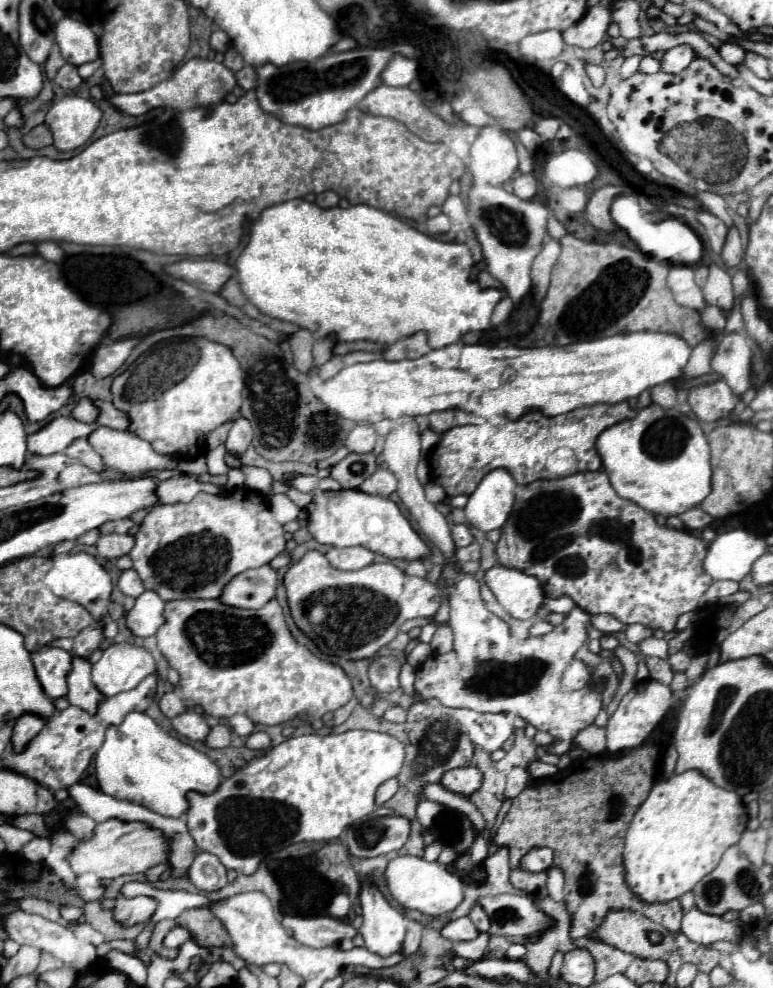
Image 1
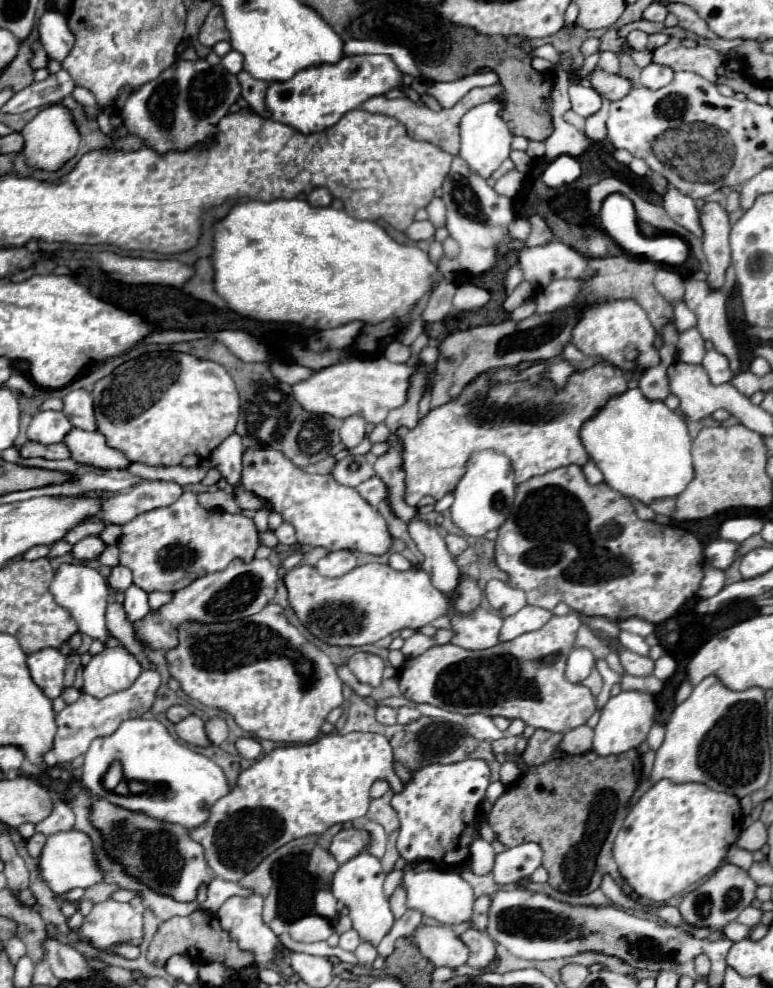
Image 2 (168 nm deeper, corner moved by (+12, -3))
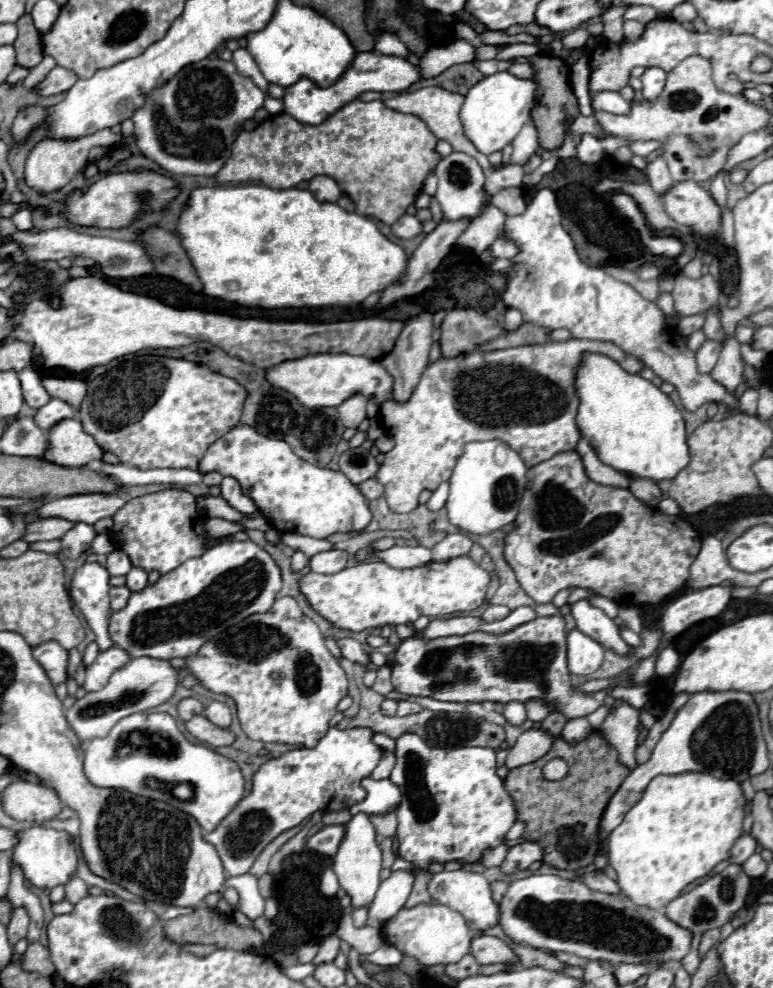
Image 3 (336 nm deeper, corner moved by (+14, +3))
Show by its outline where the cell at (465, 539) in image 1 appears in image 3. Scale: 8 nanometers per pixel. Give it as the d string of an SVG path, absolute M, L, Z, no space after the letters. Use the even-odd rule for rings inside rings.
M462 532L448 534L442 542L438 542L432 548L432 560L434 562L446 562L450 558L464 556L464 554L468 554L470 546L472 546L472 540L466 534L462 534Z

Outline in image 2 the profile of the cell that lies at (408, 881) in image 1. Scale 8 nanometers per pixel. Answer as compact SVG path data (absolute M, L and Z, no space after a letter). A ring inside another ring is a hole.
M408 870L400 882L408 892L408 908L420 910L424 916L430 916L442 924L462 924L470 922L474 910L474 890L472 886L460 878L456 872L440 872L440 870L426 870L426 872L412 872Z

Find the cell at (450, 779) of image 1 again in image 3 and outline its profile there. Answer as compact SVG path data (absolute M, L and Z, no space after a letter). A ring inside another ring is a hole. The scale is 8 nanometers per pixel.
M406 734L406 736L400 736L396 740L396 766L392 770L392 782L400 788L402 792L402 802L396 806L396 816L398 816L398 832L396 832L396 838L398 838L398 856L416 864L416 868L424 868L428 866L430 862L440 862L440 864L446 864L450 860L456 860L460 864L468 864L468 862L478 862L480 856L482 856L482 850L488 848L488 846L498 846L504 842L504 834L510 830L510 826L516 822L516 808L514 808L514 802L512 798L508 796L506 788L504 788L504 780L498 778L496 774L496 754L494 750L490 748L468 748L468 746L462 746L462 748L432 748L428 746L420 736L414 736L414 734Z

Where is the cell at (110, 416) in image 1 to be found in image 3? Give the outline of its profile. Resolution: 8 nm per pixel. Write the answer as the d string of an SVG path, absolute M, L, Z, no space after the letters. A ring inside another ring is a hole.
M46 376L46 378L42 378L42 384L52 398L60 398L60 400L68 402L76 412L80 412L80 404L86 396L86 382L84 380L80 380L76 376L70 376L70 378Z

